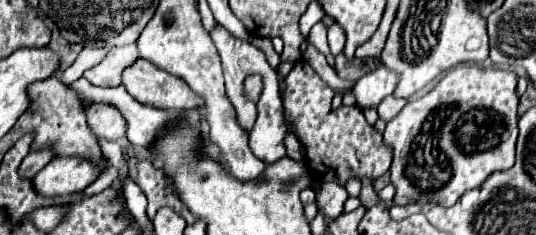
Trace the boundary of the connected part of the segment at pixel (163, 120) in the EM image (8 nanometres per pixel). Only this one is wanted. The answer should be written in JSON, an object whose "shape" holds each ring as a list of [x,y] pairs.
{"shape":[[[80,77],[78,81],[74,81],[70,85],[70,89],[74,89],[78,93],[78,97],[86,103],[102,101],[102,103],[114,105],[126,119],[128,141],[136,147],[150,147],[154,137],[158,135],[158,131],[174,121],[172,113],[168,113],[164,109],[156,109],[152,105],[138,103],[122,85],[96,87],[96,85],[88,83],[84,77]]]}

